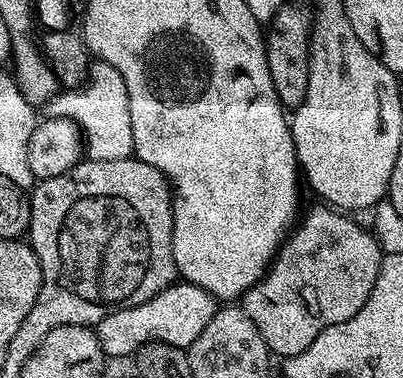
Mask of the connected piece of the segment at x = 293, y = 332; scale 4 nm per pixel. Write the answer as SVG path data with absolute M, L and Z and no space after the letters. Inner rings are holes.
M326 204L317 205L297 219L296 225L278 247L274 261L266 269L266 275L240 299L242 309L252 324L256 324L267 350L271 355L278 357L279 354L282 360L304 352L308 344L312 344L312 340L324 332L324 328L352 320L352 316L364 308L382 267L384 253L373 229L366 227L365 230L360 223L350 219L353 217L349 213L339 212Z

